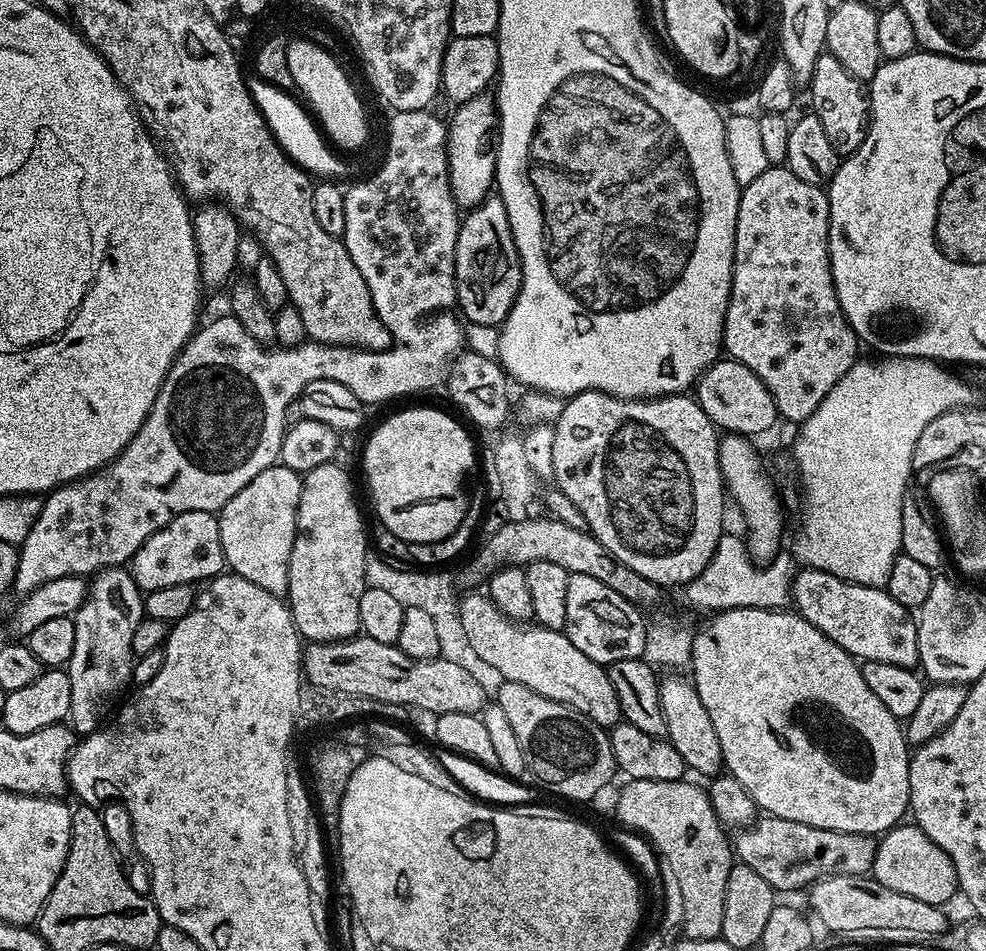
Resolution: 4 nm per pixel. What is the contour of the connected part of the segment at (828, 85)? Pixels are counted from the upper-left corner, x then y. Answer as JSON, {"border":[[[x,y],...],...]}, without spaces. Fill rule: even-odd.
{"border":[[[821,54],[818,62],[814,62],[810,91],[812,91],[811,111],[826,129],[826,135],[830,137],[830,146],[834,146],[834,150],[841,158],[851,156],[854,150],[858,150],[858,146],[862,146],[868,133],[870,96],[865,85],[855,80],[850,70],[846,70],[846,66],[838,62],[838,58]]]}

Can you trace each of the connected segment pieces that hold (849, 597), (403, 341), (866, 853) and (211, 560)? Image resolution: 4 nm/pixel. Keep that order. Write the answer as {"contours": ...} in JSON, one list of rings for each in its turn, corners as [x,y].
{"contours":[[[[801,567],[792,579],[791,603],[802,619],[810,622],[822,634],[826,634],[842,650],[846,650],[857,661],[884,662],[893,666],[915,669],[920,662],[918,654],[918,634],[916,620],[912,619],[909,609],[903,608],[884,588],[867,588],[861,584],[851,584],[829,572],[817,568]]],[[[432,110],[396,112],[393,117],[388,124],[388,153],[380,169],[369,180],[360,180],[352,189],[349,187],[344,194],[346,230],[342,239],[350,258],[354,258],[354,266],[358,266],[358,274],[369,284],[376,317],[390,330],[393,342],[385,352],[343,349],[344,385],[366,406],[395,396],[408,396],[411,392],[424,392],[439,384],[441,387],[448,379],[453,360],[466,344],[456,309],[456,243],[462,216],[450,186],[448,130],[445,121],[440,121]]],[[[761,815],[751,824],[741,827],[734,836],[734,856],[739,863],[750,866],[761,878],[766,878],[777,893],[807,889],[828,876],[863,876],[871,873],[876,857],[877,841],[866,834],[822,830],[806,826],[806,822],[790,822],[786,818]]],[[[183,512],[173,516],[165,528],[158,530],[150,538],[146,538],[146,542],[142,542],[142,546],[133,554],[130,561],[131,576],[144,594],[162,590],[162,586],[195,585],[196,580],[207,582],[221,575],[225,568],[222,538],[219,536],[219,522],[211,512]]]]}

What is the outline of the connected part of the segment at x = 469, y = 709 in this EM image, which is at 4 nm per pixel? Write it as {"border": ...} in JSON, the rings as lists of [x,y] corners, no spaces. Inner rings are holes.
{"border":[[[357,634],[350,640],[309,643],[302,652],[302,672],[311,687],[374,698],[379,704],[402,704],[429,714],[483,713],[483,682],[466,665],[444,659],[412,660],[395,644],[374,642],[374,638]]]}

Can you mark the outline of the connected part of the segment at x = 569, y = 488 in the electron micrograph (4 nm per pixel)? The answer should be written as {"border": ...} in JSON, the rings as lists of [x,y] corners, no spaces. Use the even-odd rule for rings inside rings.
{"border":[[[579,392],[565,403],[562,414],[557,418],[552,428],[553,432],[553,474],[551,479],[562,494],[566,494],[571,502],[585,515],[588,531],[616,559],[617,564],[625,564],[634,574],[642,574],[642,578],[652,581],[657,586],[664,584],[679,584],[685,586],[696,579],[707,563],[714,557],[715,548],[722,535],[724,527],[724,500],[726,489],[724,477],[720,474],[720,440],[718,429],[711,418],[700,409],[700,405],[688,394],[675,396],[657,396],[647,400],[623,400],[605,392]]]}

